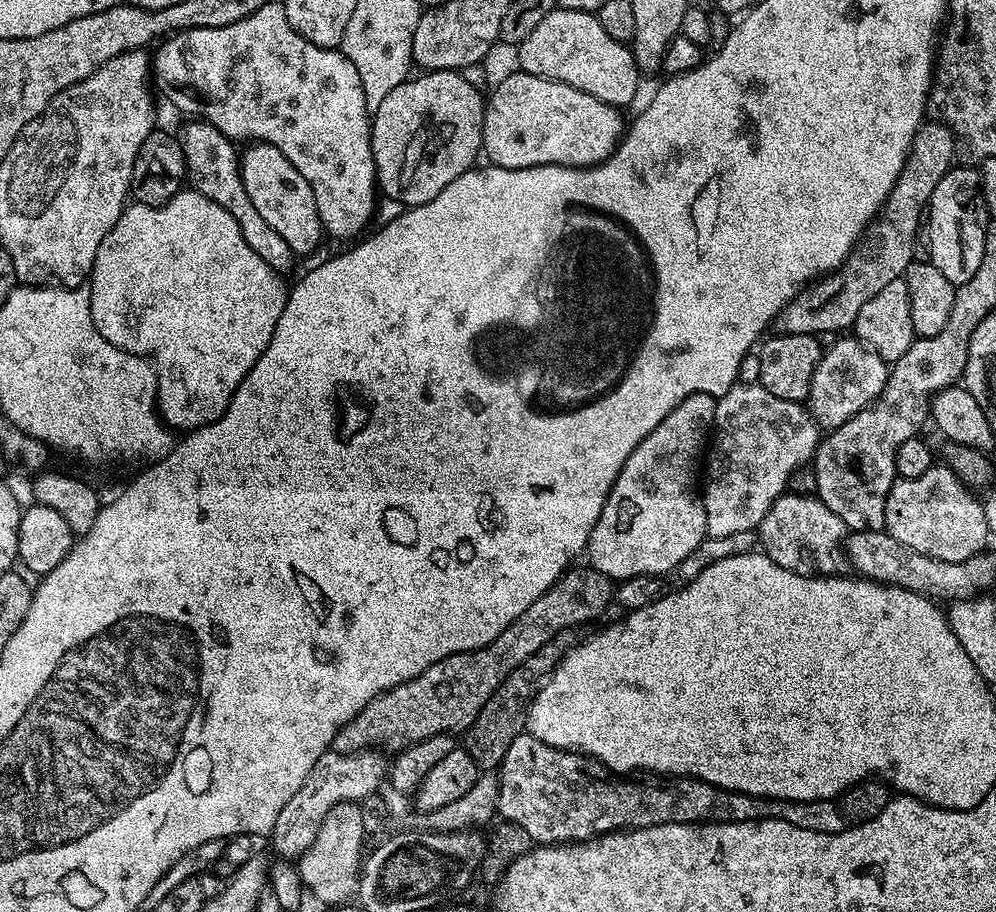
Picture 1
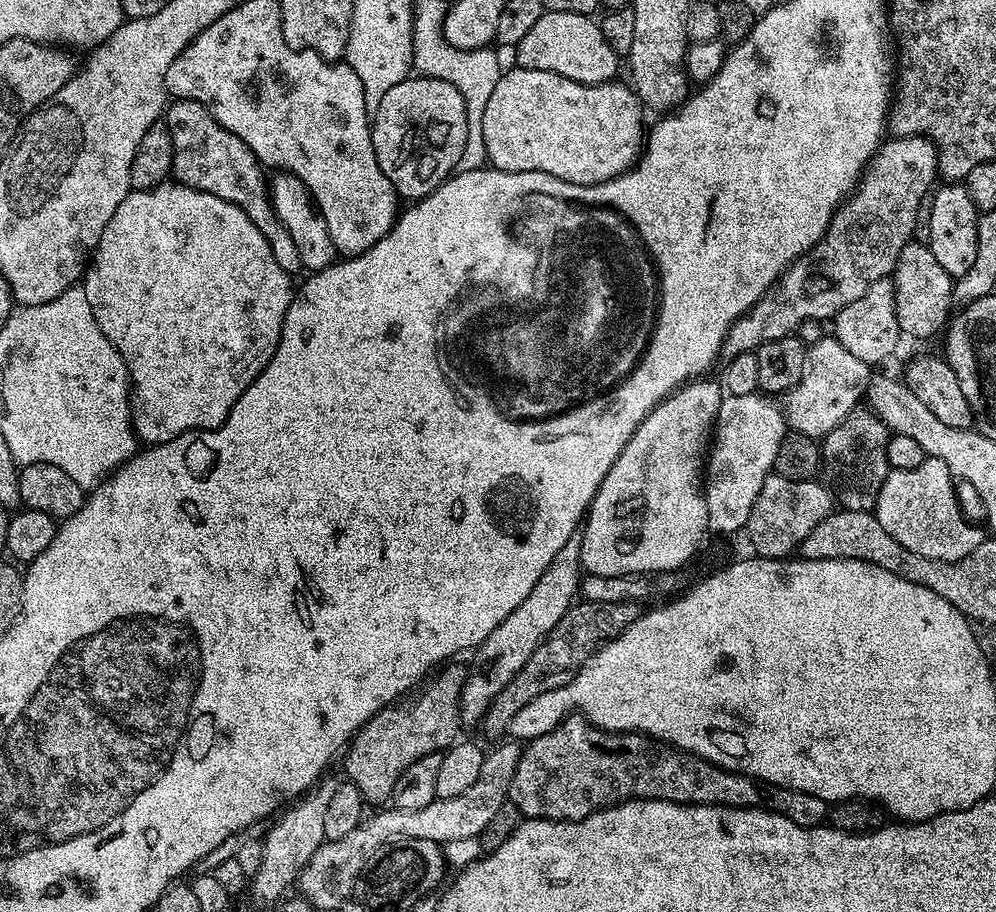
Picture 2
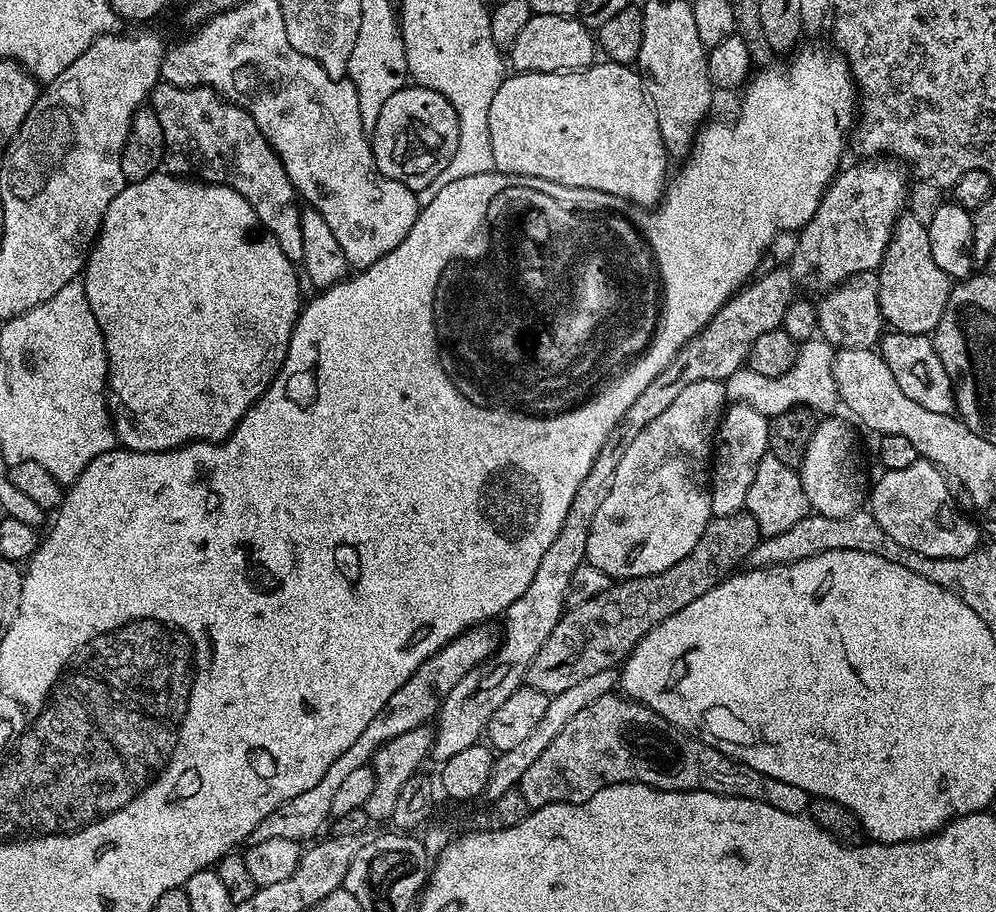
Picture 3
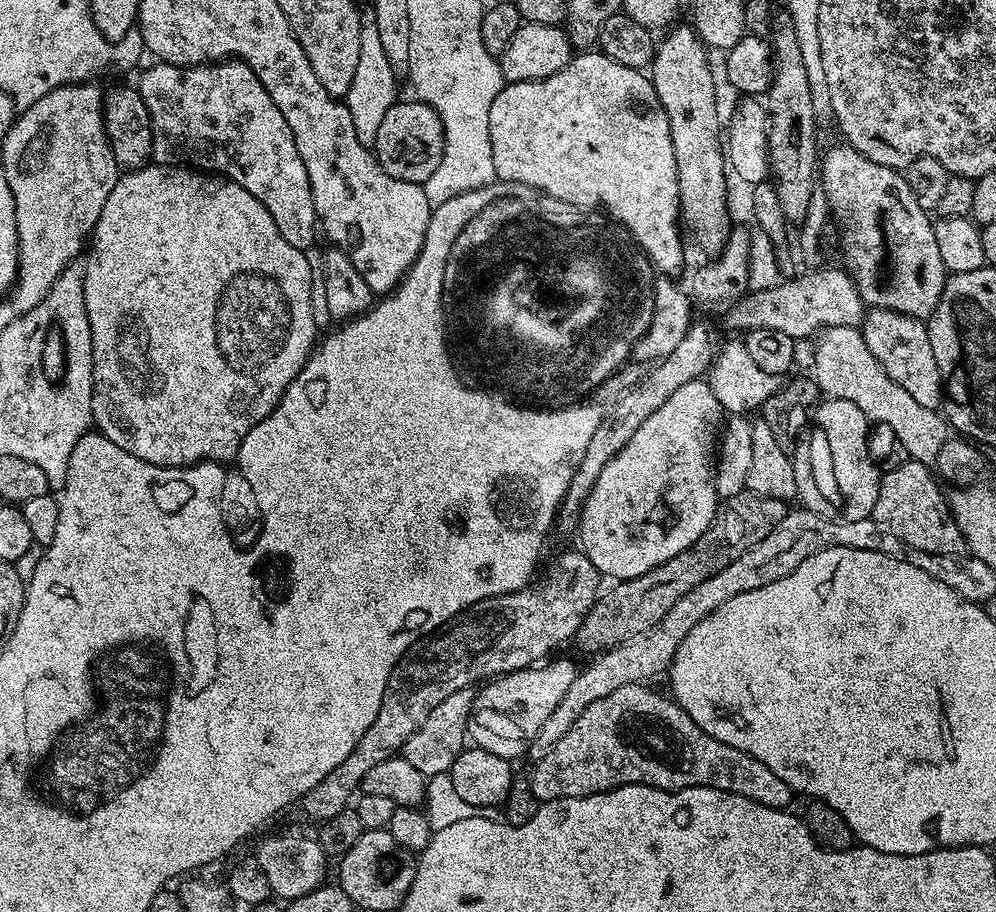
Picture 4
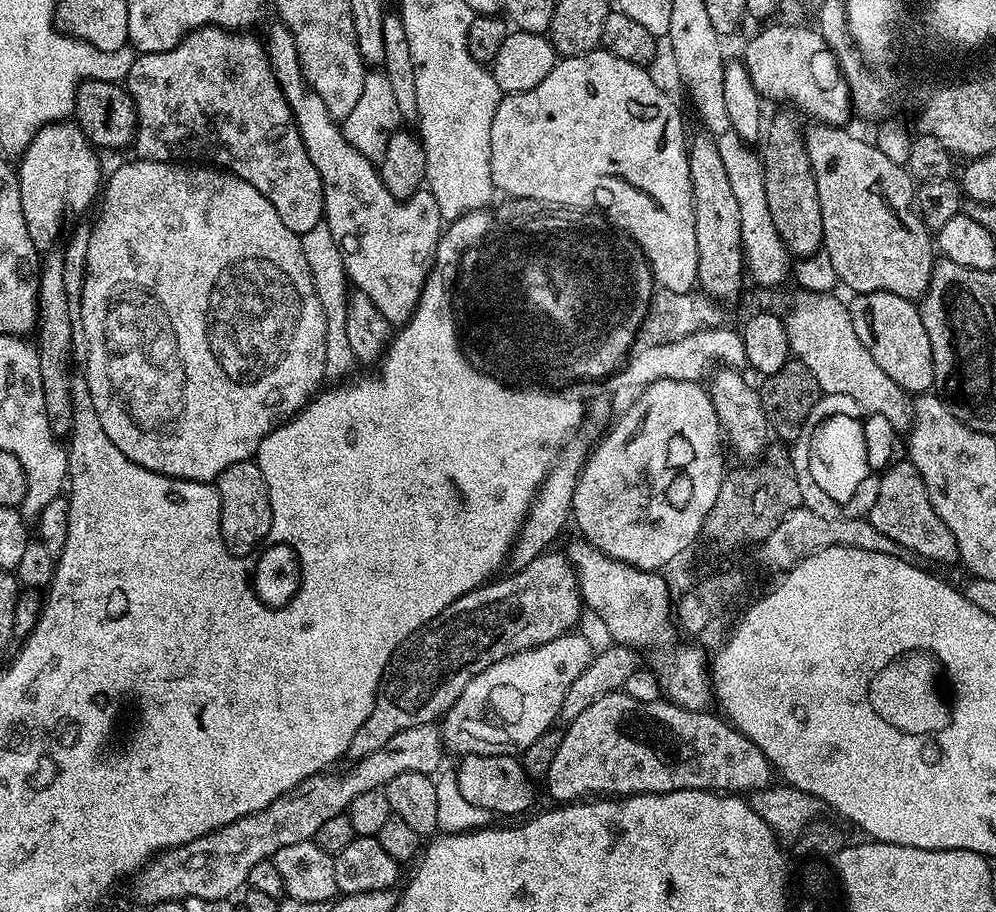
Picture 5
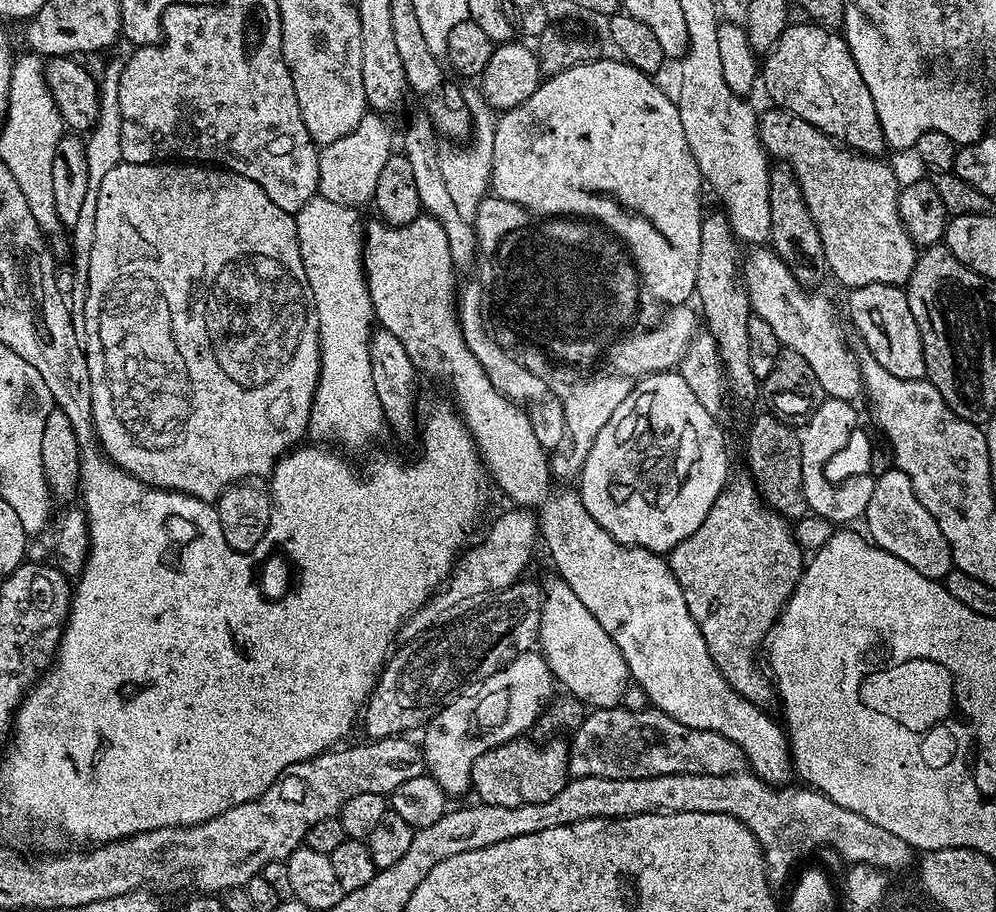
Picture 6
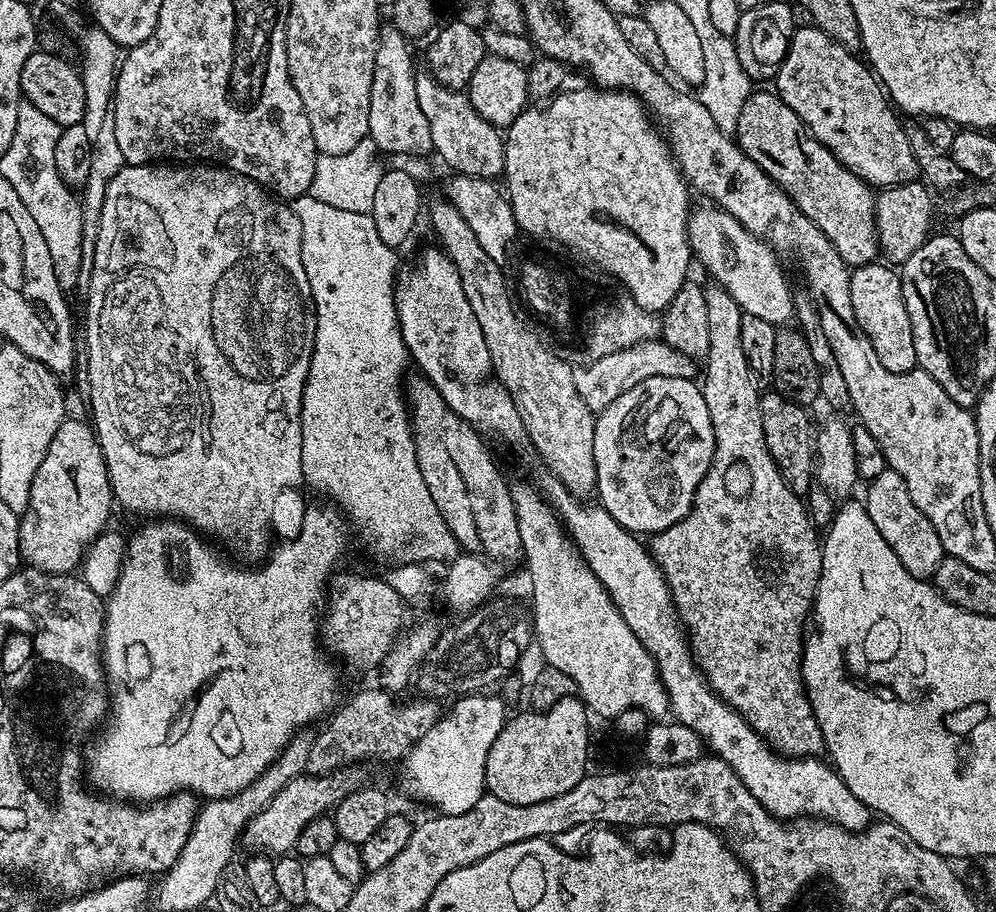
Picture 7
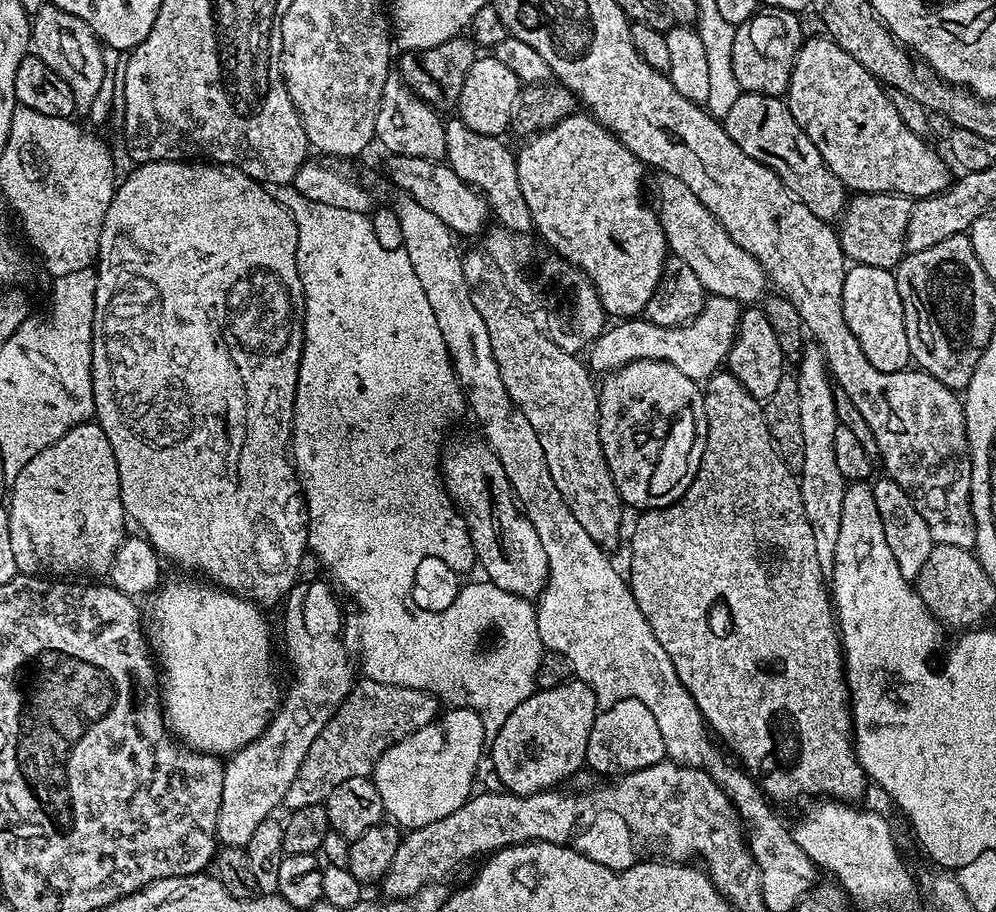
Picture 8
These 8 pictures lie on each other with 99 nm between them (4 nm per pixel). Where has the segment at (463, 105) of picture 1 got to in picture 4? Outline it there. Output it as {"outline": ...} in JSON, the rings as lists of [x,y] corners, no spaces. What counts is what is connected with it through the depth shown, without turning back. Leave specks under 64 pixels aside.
{"outline":[[[409,98],[405,104],[397,102],[392,105],[392,109],[388,111],[382,122],[382,126],[378,128],[378,138],[374,145],[376,161],[380,163],[382,170],[386,170],[386,174],[406,182],[423,184],[430,178],[430,174],[434,174],[434,170],[438,170],[438,162],[442,162],[443,153],[444,131],[442,130],[442,122],[429,104],[421,104],[419,100]]]}

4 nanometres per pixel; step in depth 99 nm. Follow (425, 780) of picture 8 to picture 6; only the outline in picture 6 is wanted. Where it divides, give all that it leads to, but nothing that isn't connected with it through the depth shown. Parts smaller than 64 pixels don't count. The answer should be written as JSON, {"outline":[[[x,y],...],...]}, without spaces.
{"outline":[[[533,650],[514,658],[501,672],[490,674],[490,678],[486,678],[481,684],[475,685],[457,700],[450,702],[450,706],[446,706],[433,720],[428,721],[422,732],[427,775],[434,777],[438,786],[442,786],[449,794],[464,791],[467,793],[472,783],[474,762],[479,756],[486,754],[486,750],[523,737],[539,718],[544,705],[552,699],[552,684],[554,685],[554,677],[550,666],[539,651]]]}

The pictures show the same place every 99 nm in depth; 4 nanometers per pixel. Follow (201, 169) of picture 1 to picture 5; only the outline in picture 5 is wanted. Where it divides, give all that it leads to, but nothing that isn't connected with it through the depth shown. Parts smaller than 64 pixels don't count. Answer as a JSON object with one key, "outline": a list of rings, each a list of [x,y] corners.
{"outline":[[[209,26],[189,32],[174,50],[145,52],[129,63],[126,87],[136,107],[135,155],[142,160],[168,156],[173,162],[191,162],[196,166],[215,166],[250,182],[262,190],[278,210],[286,230],[303,238],[322,223],[324,187],[314,162],[304,149],[304,140],[296,129],[296,119],[287,98],[278,86],[268,61],[265,45],[244,30]]]}

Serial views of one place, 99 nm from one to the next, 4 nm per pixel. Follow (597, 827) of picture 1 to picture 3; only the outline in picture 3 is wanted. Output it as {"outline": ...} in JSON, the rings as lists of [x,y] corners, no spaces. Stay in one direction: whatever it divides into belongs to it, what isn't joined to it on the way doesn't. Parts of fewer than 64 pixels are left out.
{"outline":[[[623,694],[603,696],[598,702],[590,702],[586,710],[578,710],[578,714],[562,726],[558,738],[542,750],[534,766],[522,774],[518,787],[529,809],[533,809],[547,804],[581,804],[586,798],[598,794],[598,790],[615,784],[648,784],[666,792],[713,792],[719,796],[737,796],[766,802],[766,806],[774,806],[774,810],[786,810],[786,814],[795,816],[805,815],[810,808],[810,797],[802,786],[790,786],[790,782],[762,775],[758,770],[714,750],[714,746],[693,739],[640,701],[630,700]]]}

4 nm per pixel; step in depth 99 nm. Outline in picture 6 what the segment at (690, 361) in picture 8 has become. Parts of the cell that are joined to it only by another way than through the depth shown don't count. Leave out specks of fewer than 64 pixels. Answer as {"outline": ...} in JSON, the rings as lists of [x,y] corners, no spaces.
{"outline":[[[611,374],[609,378],[595,380],[590,384],[580,384],[568,398],[568,413],[564,415],[564,431],[567,446],[553,451],[550,456],[552,475],[557,481],[575,481],[580,475],[584,459],[588,457],[594,438],[598,438],[598,430],[610,422],[610,414],[618,410],[618,406],[630,394],[634,380],[627,374]]]}

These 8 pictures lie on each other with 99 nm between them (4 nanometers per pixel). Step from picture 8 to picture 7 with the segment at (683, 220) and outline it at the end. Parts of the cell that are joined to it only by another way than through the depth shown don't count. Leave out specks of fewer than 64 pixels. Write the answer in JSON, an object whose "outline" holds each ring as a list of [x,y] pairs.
{"outline":[[[708,206],[705,212],[693,211],[688,218],[688,244],[695,263],[700,263],[712,275],[711,279],[728,291],[745,316],[762,318],[777,326],[787,325],[793,319],[793,289],[780,269],[777,253],[750,234],[738,218],[715,206]]]}

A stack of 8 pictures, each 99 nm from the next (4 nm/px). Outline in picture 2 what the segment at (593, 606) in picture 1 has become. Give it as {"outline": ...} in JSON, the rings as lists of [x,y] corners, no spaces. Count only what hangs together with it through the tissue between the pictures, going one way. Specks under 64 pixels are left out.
{"outline":[[[460,662],[441,667],[440,676],[433,675],[411,698],[401,699],[374,714],[374,718],[366,721],[352,737],[342,756],[344,772],[348,775],[345,777],[356,785],[367,803],[369,800],[376,804],[372,806],[387,805],[406,766],[414,766],[414,762],[426,754],[443,753],[457,743],[459,736],[456,735],[462,729],[460,695],[464,689],[466,668],[456,663]]]}

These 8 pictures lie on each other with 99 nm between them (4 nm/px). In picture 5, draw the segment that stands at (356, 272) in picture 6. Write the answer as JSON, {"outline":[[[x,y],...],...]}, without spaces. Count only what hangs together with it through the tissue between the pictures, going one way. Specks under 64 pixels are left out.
{"outline":[[[322,222],[317,228],[310,230],[303,236],[302,243],[320,305],[324,307],[324,315],[328,317],[328,337],[326,338],[328,372],[331,375],[340,376],[351,364],[354,364],[354,357],[346,336],[346,310],[350,281],[344,270],[344,259],[334,242],[334,234],[330,234],[327,223]]]}

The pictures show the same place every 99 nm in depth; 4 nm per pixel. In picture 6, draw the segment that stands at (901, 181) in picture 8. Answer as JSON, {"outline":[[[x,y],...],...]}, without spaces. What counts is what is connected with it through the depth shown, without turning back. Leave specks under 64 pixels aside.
{"outline":[[[807,23],[785,28],[772,51],[763,57],[762,84],[772,95],[771,103],[810,122],[852,151],[879,157],[886,148],[883,128],[876,117],[874,98],[870,98],[862,74],[858,74],[848,44],[839,31]]]}

